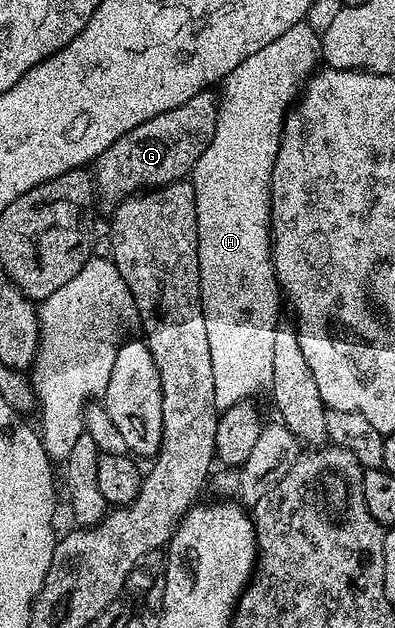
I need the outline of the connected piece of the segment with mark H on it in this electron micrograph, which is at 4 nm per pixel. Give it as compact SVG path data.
M309 21L297 23L296 25L292 25L292 29L286 30L281 37L276 37L276 41L271 41L269 45L264 45L264 49L252 53L252 57L244 57L244 61L240 61L240 65L236 65L236 69L232 69L232 73L226 75L220 84L221 99L218 105L218 116L216 117L216 133L212 133L212 141L208 141L208 149L204 149L204 153L200 153L200 161L196 161L192 172L192 182L194 184L194 192L196 193L196 221L198 222L200 232L200 254L198 256L198 260L200 261L200 297L202 298L202 308L204 309L204 326L208 329L208 349L212 349L212 377L216 377L216 405L219 409L225 409L243 401L253 400L255 398L253 395L261 387L263 390L264 385L269 384L272 377L272 345L276 342L276 329L280 322L280 316L278 316L278 295L280 299L280 288L278 286L278 278L274 276L274 262L270 260L270 181L272 179L272 165L276 161L276 153L282 140L282 126L286 120L286 112L291 104L299 98L308 76L319 66L318 50L321 49L322 43L318 39L321 39L320 32Z

